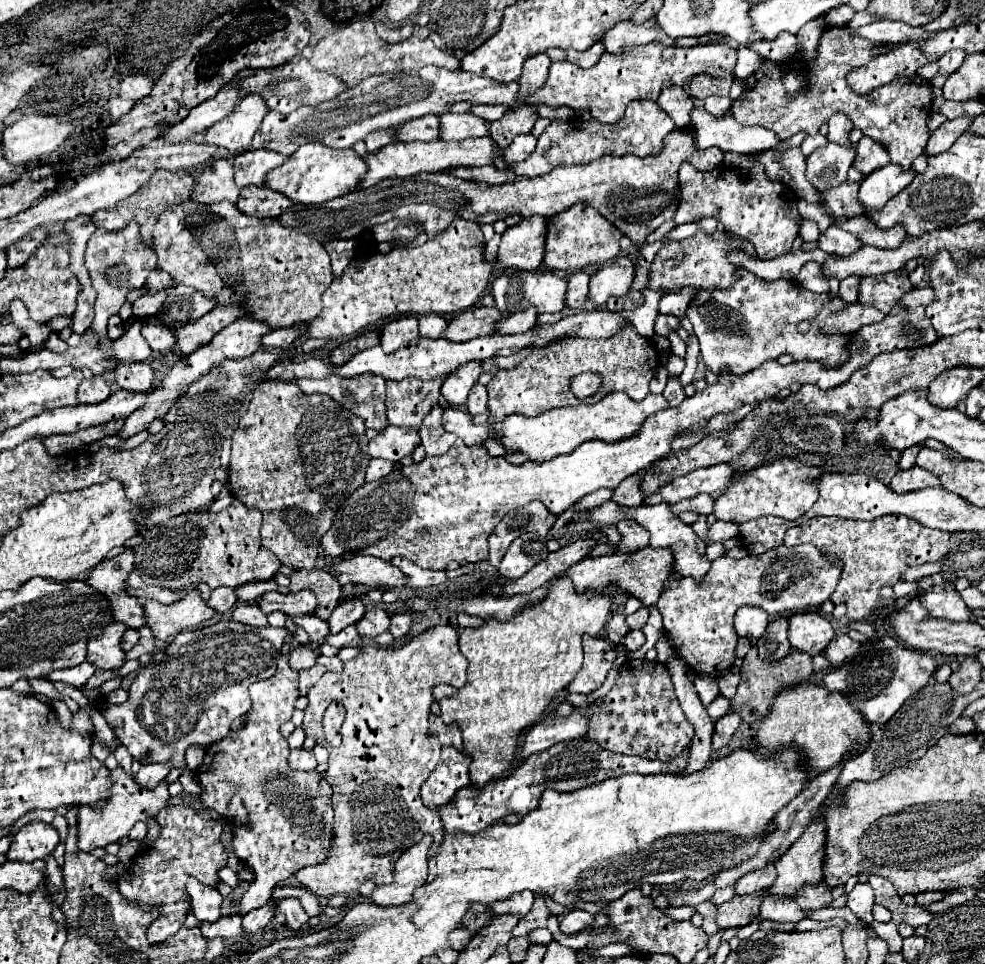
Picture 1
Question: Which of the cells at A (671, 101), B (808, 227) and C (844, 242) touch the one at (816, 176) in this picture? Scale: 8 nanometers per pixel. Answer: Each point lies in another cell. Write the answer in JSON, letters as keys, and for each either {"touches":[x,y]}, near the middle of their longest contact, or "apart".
{"A":"apart","B":"apart","C":"apart"}

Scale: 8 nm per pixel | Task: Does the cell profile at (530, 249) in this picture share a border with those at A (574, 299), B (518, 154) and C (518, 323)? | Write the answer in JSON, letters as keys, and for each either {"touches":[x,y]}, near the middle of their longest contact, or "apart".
{"A":"apart","B":"apart","C":"apart"}

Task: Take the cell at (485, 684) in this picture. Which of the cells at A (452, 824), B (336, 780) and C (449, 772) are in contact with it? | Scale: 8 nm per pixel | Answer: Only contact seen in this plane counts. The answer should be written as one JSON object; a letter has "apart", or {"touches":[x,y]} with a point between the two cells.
{"A":{"touches":[485,786]},"B":{"touches":[464,658]},"C":{"touches":[469,766]}}

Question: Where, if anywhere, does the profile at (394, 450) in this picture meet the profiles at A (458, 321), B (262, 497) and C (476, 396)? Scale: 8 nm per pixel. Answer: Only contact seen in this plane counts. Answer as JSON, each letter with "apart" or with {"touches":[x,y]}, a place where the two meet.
{"A":"apart","B":{"touches":[366,450]},"C":"apart"}

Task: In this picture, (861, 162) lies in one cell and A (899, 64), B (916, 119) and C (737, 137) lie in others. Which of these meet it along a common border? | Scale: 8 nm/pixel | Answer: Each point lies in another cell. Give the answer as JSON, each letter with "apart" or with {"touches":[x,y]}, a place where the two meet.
{"A":"apart","B":{"touches":[880,144]},"C":"apart"}

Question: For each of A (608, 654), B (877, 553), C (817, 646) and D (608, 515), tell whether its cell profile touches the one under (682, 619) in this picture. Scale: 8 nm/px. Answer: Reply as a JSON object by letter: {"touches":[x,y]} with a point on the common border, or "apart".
{"A":"apart","B":{"touches":[825,557]},"C":{"touches":[802,611]},"D":{"touches":[702,577]}}

